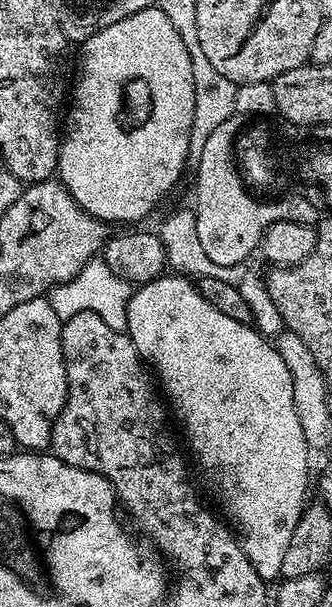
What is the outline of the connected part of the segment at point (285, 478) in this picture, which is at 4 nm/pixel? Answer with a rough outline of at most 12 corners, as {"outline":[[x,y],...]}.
{"outline":[[182,274],[125,332],[253,570],[308,499],[293,378]]}

